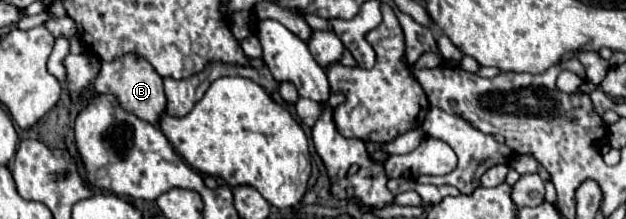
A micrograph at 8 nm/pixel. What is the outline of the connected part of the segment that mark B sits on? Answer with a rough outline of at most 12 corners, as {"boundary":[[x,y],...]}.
{"boundary":[[140,57],[102,61],[94,89],[156,125],[162,77]]}

